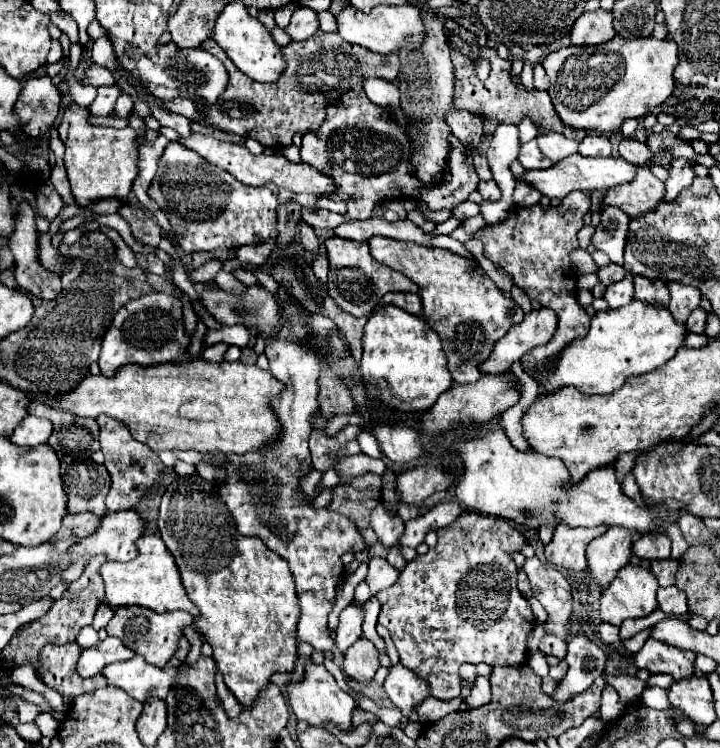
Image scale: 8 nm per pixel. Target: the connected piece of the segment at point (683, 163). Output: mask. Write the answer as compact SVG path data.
M685 158L673 160L673 166L669 166L669 178L665 180L665 202L673 202L673 198L693 182L695 174L691 166L693 166L691 160Z

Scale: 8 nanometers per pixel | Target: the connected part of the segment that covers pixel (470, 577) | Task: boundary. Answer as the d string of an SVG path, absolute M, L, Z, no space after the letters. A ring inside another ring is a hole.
M463 512L449 528L437 530L439 542L423 556L405 564L397 582L377 594L381 602L379 624L383 624L399 652L401 664L423 676L431 686L431 696L451 700L459 696L459 666L463 662L487 662L489 666L521 666L527 656L527 636L535 626L535 616L527 600L517 590L517 566L511 558L527 540L507 520L477 512Z

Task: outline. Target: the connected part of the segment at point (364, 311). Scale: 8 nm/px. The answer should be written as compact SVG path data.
M327 238L325 240L325 250L329 258L329 278L327 278L327 290L329 296L341 306L341 310L363 318L373 312L373 308L379 304L381 296L387 292L417 292L417 284L405 278L401 272L391 270L385 264L379 264L375 258L369 254L367 242L355 242L347 238Z

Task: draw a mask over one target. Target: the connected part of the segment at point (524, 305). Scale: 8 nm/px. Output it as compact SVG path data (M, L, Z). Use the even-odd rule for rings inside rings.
M513 286L513 289L511 289L511 298L517 303L517 305L523 310L525 314L532 311L531 307L531 300L529 297L521 290L518 289L517 286Z

